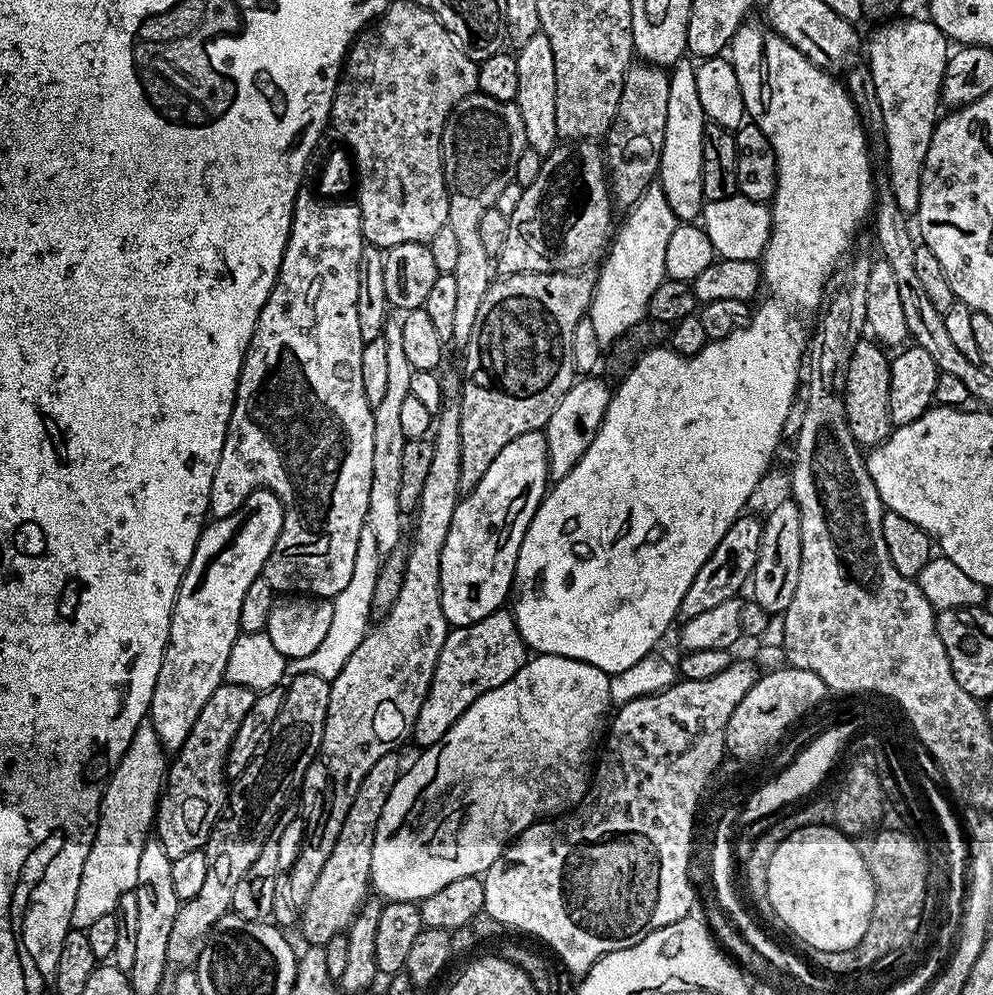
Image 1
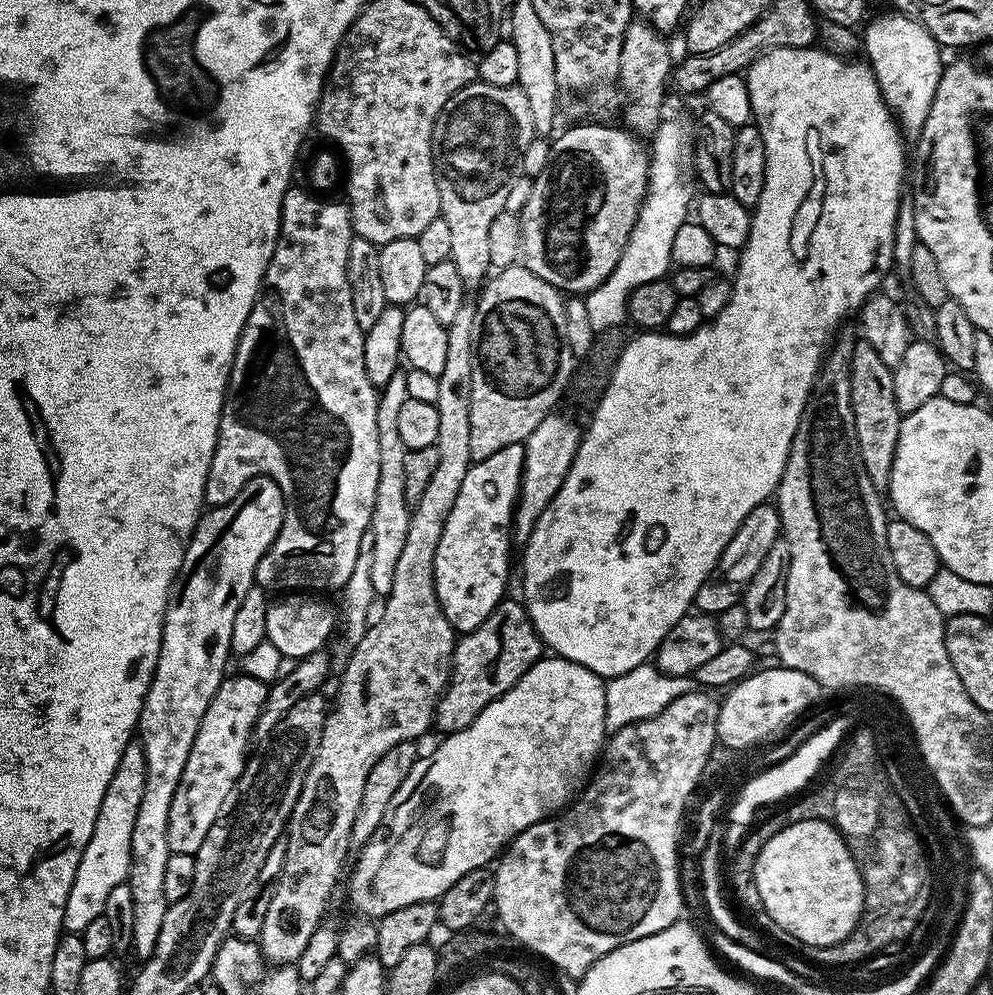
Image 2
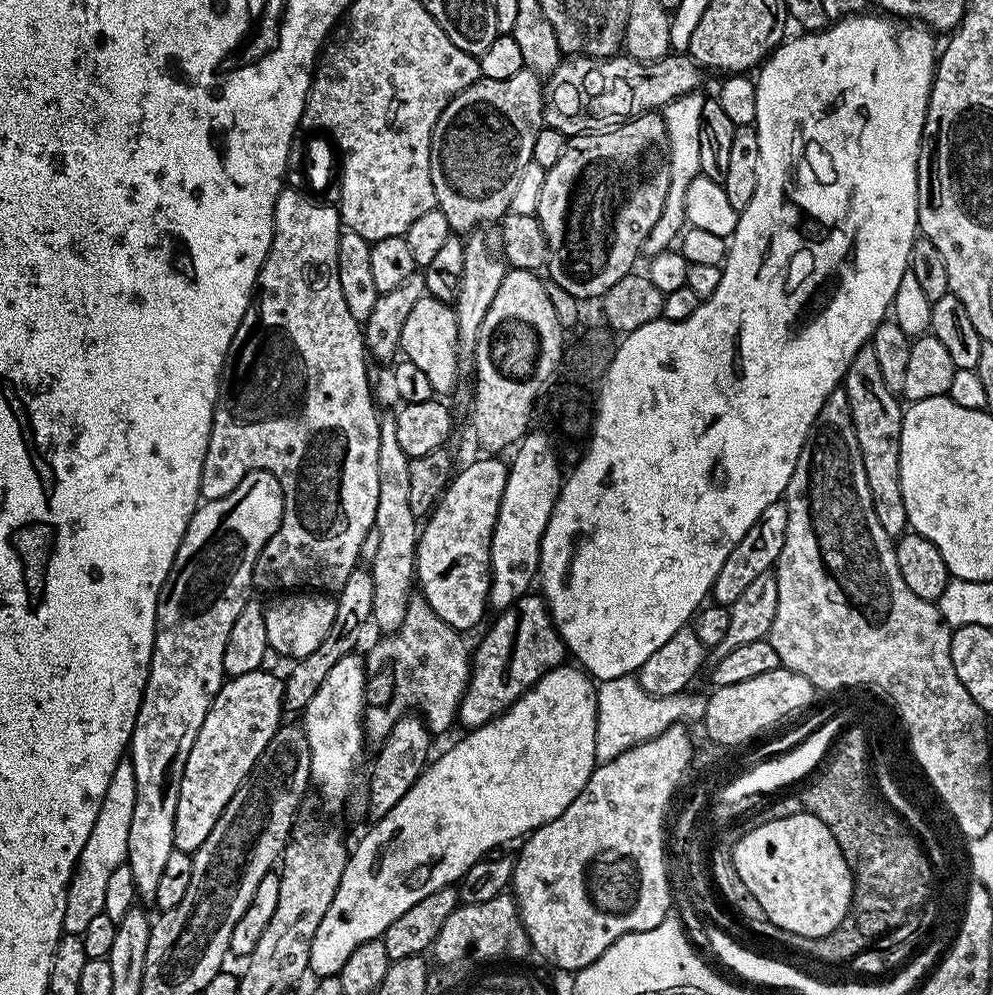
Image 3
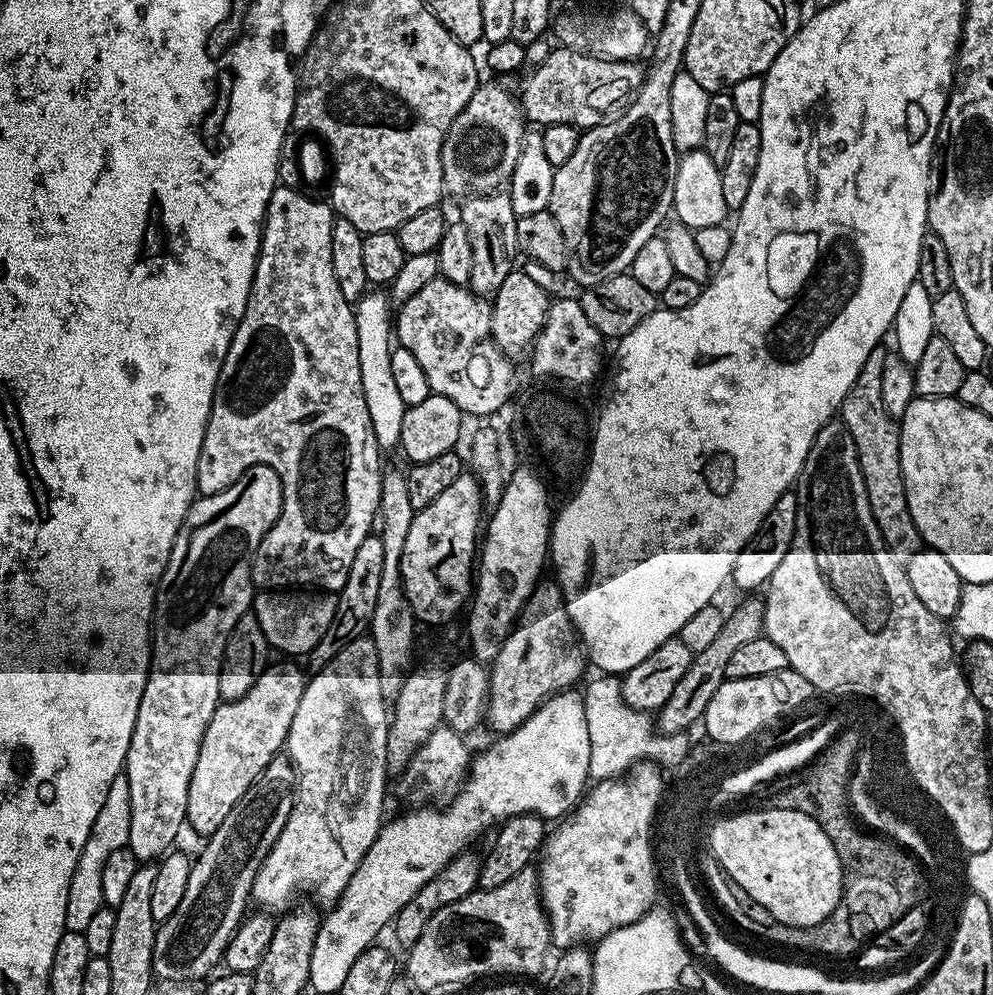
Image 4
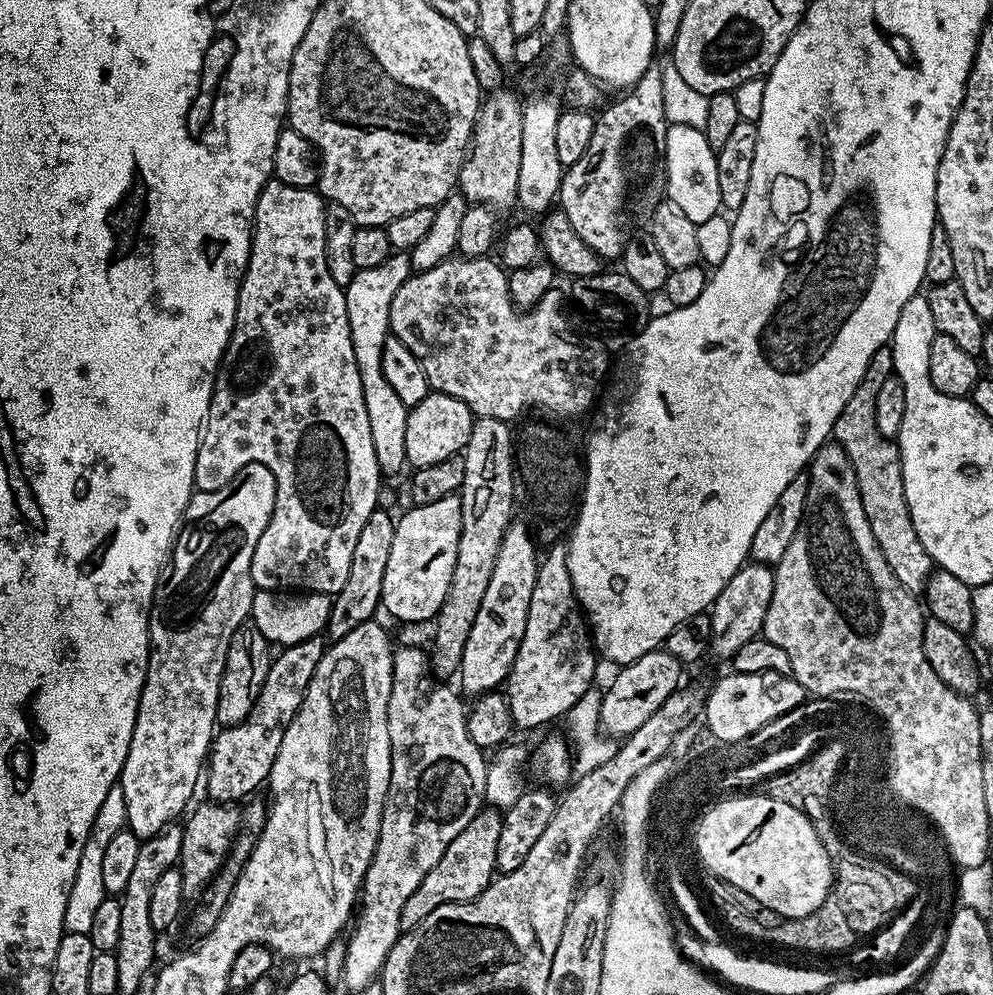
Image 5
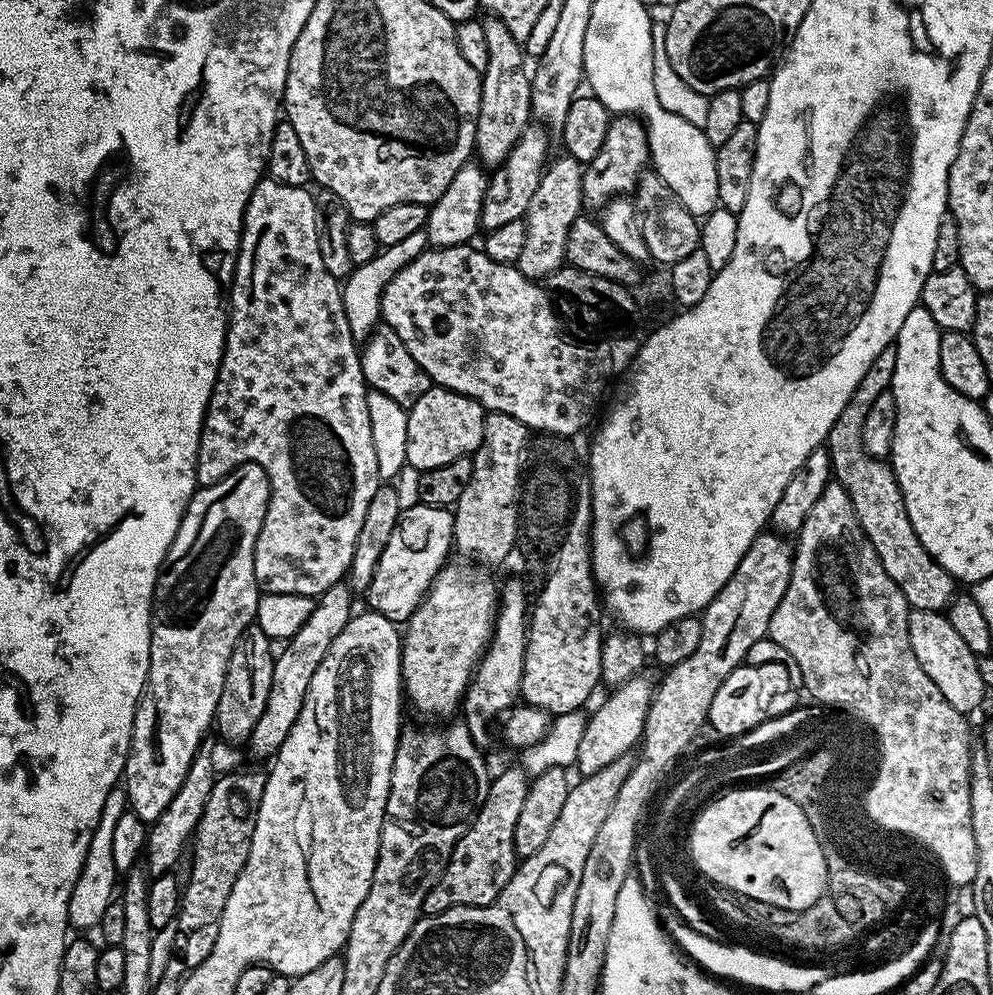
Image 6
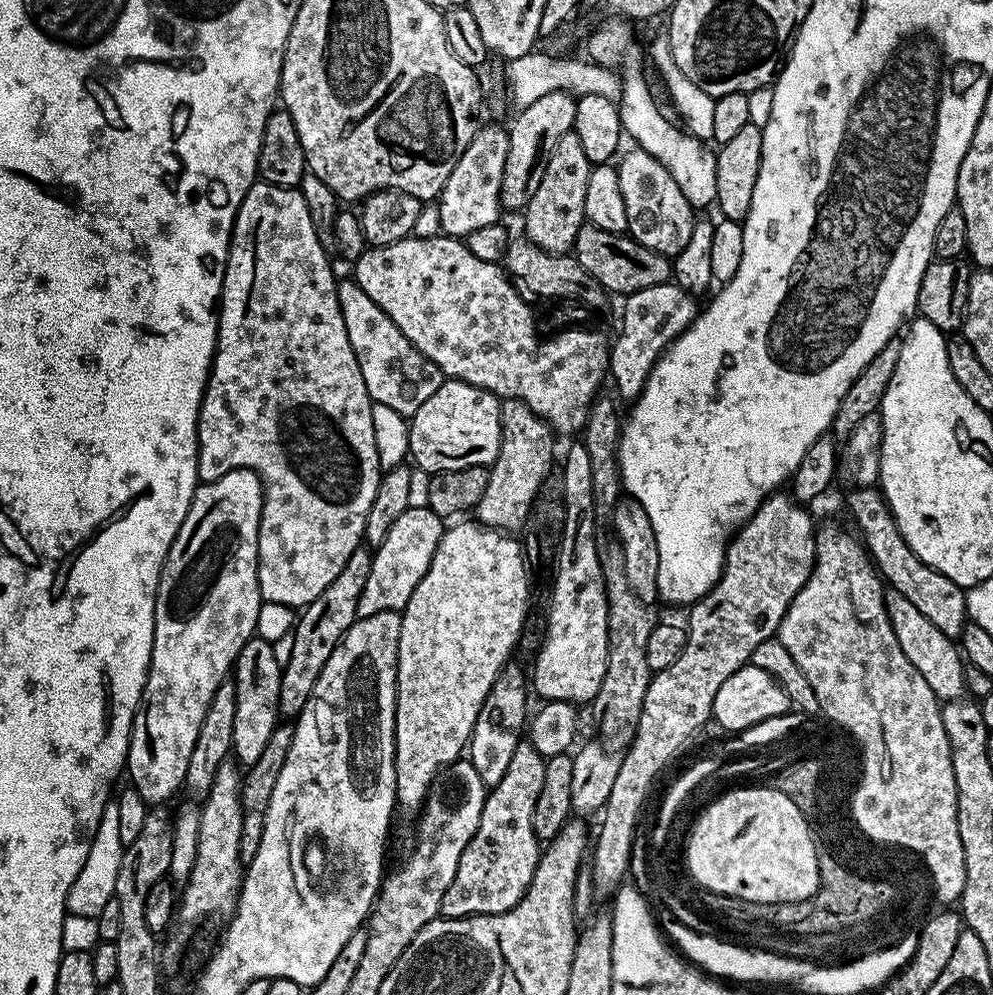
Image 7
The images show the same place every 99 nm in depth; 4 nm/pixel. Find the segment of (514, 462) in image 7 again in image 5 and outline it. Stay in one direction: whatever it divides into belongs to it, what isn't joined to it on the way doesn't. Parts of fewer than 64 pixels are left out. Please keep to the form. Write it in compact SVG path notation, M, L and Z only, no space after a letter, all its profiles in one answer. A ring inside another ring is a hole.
M478 416L473 419L472 433L462 453L466 462L466 478L462 478L462 486L458 493L462 506L462 530L458 538L458 562L454 562L454 578L450 578L450 590L446 594L446 602L442 602L440 613L434 621L436 633L432 636L430 647L430 672L440 680L448 680L457 675L462 662L462 650L466 646L466 638L470 638L470 626L474 626L474 618L478 618L478 606L482 606L482 598L486 595L486 586L490 586L490 574L494 574L494 562L498 558L498 550L502 546L502 538L508 525L513 523L512 488L514 492L514 432L511 432L509 421L498 418Z

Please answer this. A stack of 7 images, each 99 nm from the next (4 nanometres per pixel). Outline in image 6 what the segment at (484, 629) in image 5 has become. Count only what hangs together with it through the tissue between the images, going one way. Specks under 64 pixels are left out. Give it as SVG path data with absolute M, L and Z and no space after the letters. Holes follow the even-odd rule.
M508 580L504 586L502 584L502 603L499 605L491 640L484 649L475 668L474 679L462 699L462 713L464 712L465 716L463 719L472 731L474 742L481 746L487 745L488 740L488 720L484 716L490 715L491 712L507 713L521 699L520 679L528 641L530 612L530 596L524 593L525 581L521 580Z

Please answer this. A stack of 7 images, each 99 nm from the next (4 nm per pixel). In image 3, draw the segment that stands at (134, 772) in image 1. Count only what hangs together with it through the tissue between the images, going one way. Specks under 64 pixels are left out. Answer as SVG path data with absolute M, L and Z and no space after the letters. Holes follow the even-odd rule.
M125 758L118 762L114 778L110 778L110 786L106 786L98 818L90 830L90 838L86 838L86 846L82 846L80 860L72 871L72 881L68 883L64 931L69 936L81 935L86 930L86 925L95 916L104 912L109 879L114 870L125 864L128 858L130 818L134 814L134 798L138 798L138 786L134 782L134 766L131 759Z

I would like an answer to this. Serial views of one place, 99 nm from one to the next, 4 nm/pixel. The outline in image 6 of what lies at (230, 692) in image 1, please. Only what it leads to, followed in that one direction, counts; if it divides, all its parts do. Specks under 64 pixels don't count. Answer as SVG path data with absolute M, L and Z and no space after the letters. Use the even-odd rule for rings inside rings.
M341 582L327 588L318 597L317 606L310 618L306 618L302 630L298 630L298 634L294 634L292 639L283 645L284 653L275 657L270 698L266 702L266 710L262 710L262 718L258 718L258 726L252 731L252 737L247 742L247 747L252 748L254 755L272 758L282 746L282 742L286 742L290 726L294 726L302 710L310 678L314 678L314 670L318 670L322 658L326 658L326 650L330 650L334 638L342 634L346 622L354 615L352 599L354 593L347 583Z

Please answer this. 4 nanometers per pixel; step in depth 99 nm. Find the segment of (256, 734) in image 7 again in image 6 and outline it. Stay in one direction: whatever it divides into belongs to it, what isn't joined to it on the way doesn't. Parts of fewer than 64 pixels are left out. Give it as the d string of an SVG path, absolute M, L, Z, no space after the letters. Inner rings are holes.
M253 622L248 625L246 630L242 630L242 634L230 654L226 666L226 678L222 682L222 698L218 698L214 717L215 731L220 731L221 738L228 744L247 745L248 740L252 737L252 731L258 726L258 718L262 718L262 710L266 710L274 674L274 651L272 652L272 648L274 648L273 641L269 640L268 635Z

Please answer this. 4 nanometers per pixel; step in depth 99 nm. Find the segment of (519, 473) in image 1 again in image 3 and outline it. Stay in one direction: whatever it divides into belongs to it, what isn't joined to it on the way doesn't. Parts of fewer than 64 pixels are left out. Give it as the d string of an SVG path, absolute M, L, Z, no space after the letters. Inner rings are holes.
M484 458L488 460L476 460L473 464L468 464L464 469L457 471L455 475L449 479L447 488L436 502L435 508L432 509L430 515L423 521L422 527L418 532L416 542L416 575L415 583L418 585L419 595L423 596L424 601L430 606L430 610L434 610L434 614L438 614L438 618L442 618L442 622L446 622L451 628L457 630L465 630L464 628L472 628L484 616L484 611L489 611L488 591L490 590L490 542L494 534L494 526L498 518L498 506L502 502L502 494L506 490L506 478L508 477L508 464L500 461L500 458Z

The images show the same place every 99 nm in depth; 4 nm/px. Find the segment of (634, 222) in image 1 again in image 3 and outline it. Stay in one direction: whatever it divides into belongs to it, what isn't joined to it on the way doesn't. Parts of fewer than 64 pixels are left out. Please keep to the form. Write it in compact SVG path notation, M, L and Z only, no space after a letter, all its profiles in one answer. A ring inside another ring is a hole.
M691 92L675 99L662 110L667 130L670 189L666 194L666 206L662 206L662 214L658 222L654 222L654 230L650 230L650 234L644 240L642 252L645 257L651 258L660 252L669 251L686 227L686 189L700 173L701 116L705 99L703 93Z

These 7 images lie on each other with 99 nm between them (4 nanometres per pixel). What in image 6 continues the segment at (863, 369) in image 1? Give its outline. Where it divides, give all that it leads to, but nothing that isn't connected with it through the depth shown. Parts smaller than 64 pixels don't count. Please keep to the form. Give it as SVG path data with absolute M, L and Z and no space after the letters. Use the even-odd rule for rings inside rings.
M889 346L882 350L882 354L878 354L878 358L874 358L874 362L870 362L870 370L866 370L866 374L862 374L862 382L858 382L858 390L850 394L850 402L846 402L834 426L830 426L826 447L835 483L846 490L854 506L854 514L866 538L870 538L874 554L878 554L882 562L882 570L886 570L894 586L902 590L909 609L944 612L952 603L953 596L957 595L957 581L929 554L926 546L922 546L910 522L910 514L906 514L906 502L891 463L887 459L871 456L866 446L862 446L862 426L866 423L866 413L878 399L878 394L891 389L895 361L896 349Z

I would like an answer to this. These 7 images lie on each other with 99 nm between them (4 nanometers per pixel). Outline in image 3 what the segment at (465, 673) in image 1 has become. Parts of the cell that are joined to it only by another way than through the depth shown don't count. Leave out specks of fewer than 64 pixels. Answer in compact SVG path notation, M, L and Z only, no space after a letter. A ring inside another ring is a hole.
M543 595L524 596L497 616L500 617L489 626L488 633L481 638L480 645L470 656L472 670L458 717L459 727L464 727L464 730L480 728L494 717L501 716L534 686L534 682L538 682L538 678L546 675L551 668L565 663L564 639L558 634Z

